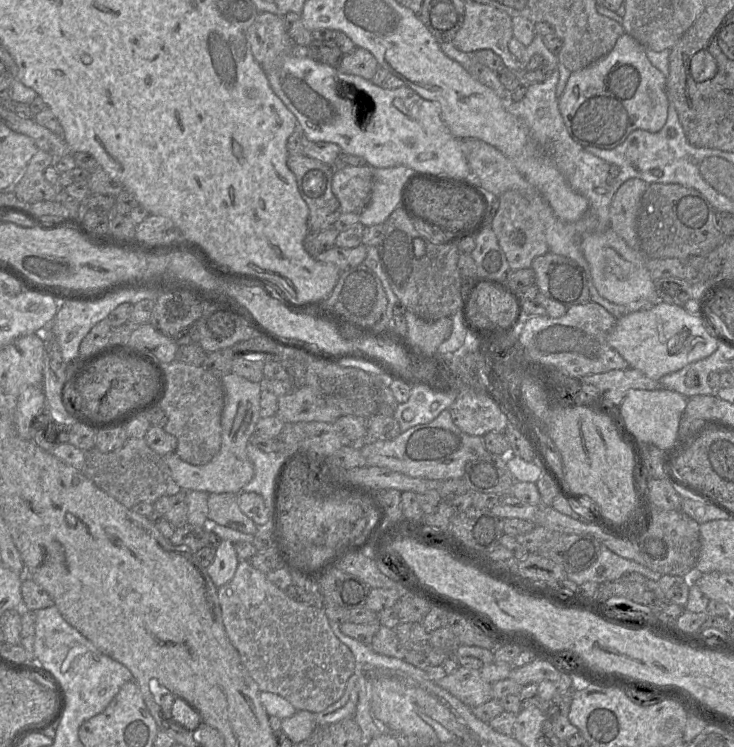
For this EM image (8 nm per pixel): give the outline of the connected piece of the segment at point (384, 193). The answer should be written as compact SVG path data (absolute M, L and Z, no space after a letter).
M403 165L374 169L370 200L359 214L360 223L364 226L383 224L399 207L401 191L414 173Z

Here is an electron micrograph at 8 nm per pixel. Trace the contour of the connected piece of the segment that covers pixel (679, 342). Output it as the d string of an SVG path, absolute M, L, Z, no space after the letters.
M664 302L655 304L649 310L636 311L618 318L608 334L608 343L628 362L631 368L640 370L655 381L681 370L690 363L709 357L718 348L718 341L704 330L697 316L689 314L684 307Z

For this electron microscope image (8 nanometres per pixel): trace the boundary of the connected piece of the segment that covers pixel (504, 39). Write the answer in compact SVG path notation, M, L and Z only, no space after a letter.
M466 1L464 22L452 43L458 50L467 53L492 50L501 57L505 67L523 75L526 73L524 66L509 51L509 42L513 37L512 18L507 13L489 5Z

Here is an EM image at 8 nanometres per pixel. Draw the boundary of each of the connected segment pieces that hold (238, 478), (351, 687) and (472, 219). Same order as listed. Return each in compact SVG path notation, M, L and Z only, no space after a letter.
M234 372L221 377L221 383L224 390L224 408L221 418L221 447L218 453L204 465L192 465L182 460L175 452L164 456L173 479L182 491L240 494L243 492L243 487L254 477L254 466L248 457L247 445L261 418L262 384L249 381Z
M354 673L348 680L343 696L324 711L315 713L317 725L332 724L345 718L354 718L359 699L358 679L358 674Z
M416 180L408 192L412 211L423 221L447 232L464 232L475 229L481 222L483 204L480 197L467 188L440 187L425 180Z

